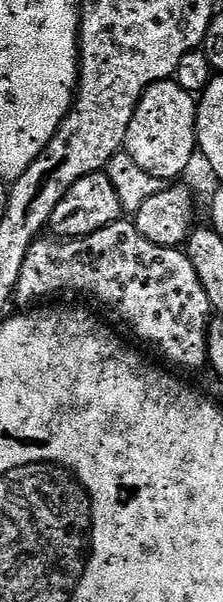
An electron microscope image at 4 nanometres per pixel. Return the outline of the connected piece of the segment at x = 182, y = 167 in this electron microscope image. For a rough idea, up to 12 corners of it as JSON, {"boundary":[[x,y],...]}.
{"boundary":[[174,79],[143,91],[125,151],[176,180],[196,155],[197,100]]}

